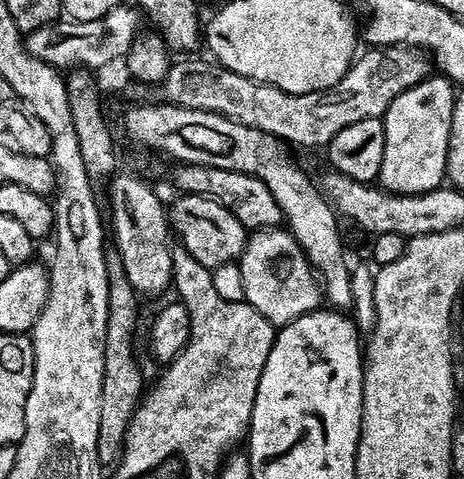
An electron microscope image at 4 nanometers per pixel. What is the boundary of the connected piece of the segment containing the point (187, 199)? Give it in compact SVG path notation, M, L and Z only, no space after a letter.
M183 194L175 205L170 205L169 224L178 243L183 244L185 250L189 250L189 254L197 258L197 262L209 269L238 261L239 255L247 246L248 229L244 228L234 214L225 210L225 206L209 196Z

